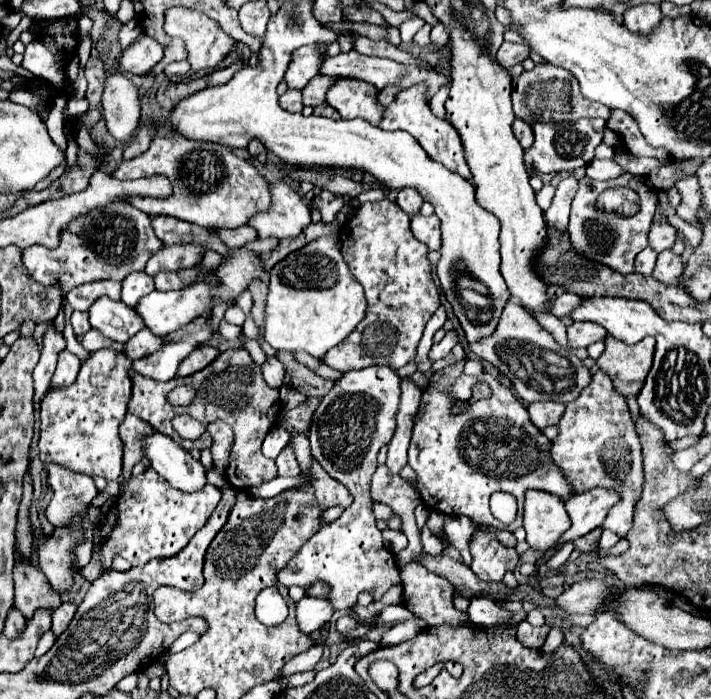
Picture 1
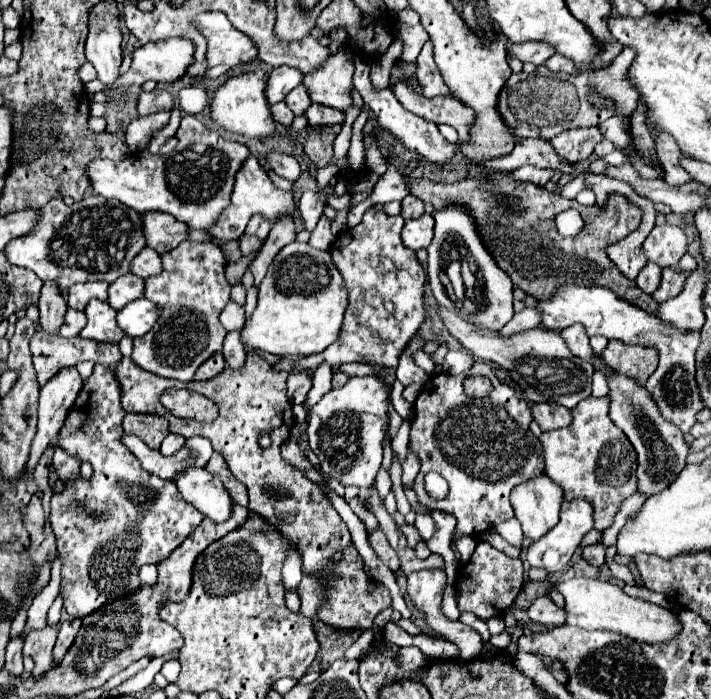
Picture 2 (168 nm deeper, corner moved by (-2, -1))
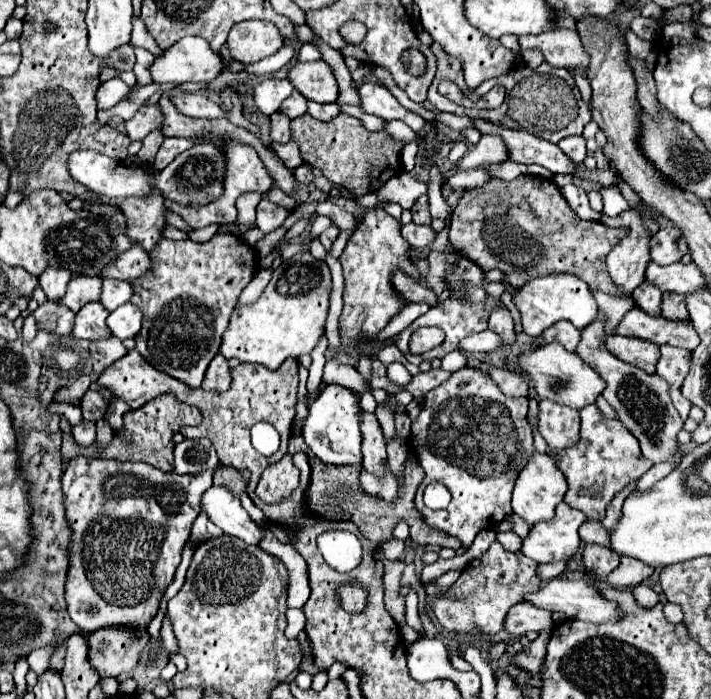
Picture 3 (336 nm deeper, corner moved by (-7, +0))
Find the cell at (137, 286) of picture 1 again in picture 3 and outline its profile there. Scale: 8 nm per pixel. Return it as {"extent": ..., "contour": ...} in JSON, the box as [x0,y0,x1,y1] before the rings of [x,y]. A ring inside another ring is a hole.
{"extent":[100,279,134,311],"contour":[[[104,279],[100,303],[102,303],[108,311],[114,311],[116,307],[128,303],[128,301],[130,301],[130,295],[134,295],[134,287],[130,287],[130,281]]]}

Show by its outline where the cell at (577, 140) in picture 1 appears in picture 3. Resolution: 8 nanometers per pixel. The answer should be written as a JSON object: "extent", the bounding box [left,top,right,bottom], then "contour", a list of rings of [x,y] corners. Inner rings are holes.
{"extent":[558,135,586,163],"contour":[[[570,135],[558,143],[558,147],[576,163],[584,161],[586,157],[586,137],[584,135]]]}

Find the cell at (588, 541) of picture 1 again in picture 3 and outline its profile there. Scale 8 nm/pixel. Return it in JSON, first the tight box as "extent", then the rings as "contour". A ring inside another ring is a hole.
{"extent":[582,545,618,577],"contour":[[[586,545],[582,553],[582,561],[588,571],[596,573],[598,577],[606,577],[618,567],[618,555],[602,545]]]}

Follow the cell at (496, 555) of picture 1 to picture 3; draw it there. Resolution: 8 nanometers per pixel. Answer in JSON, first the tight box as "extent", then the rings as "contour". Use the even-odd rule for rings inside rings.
{"extent":[432,541,540,635],"contour":[[[494,541],[490,545],[490,549],[480,557],[480,563],[478,567],[472,567],[472,573],[470,575],[460,575],[458,581],[448,589],[446,595],[442,595],[440,599],[436,599],[432,603],[432,609],[434,609],[434,615],[438,619],[438,623],[452,631],[452,633],[472,633],[472,625],[476,623],[484,635],[494,635],[502,629],[502,623],[506,621],[506,613],[508,609],[514,605],[514,603],[520,603],[528,593],[534,593],[538,591],[540,587],[540,579],[536,577],[536,565],[532,559],[528,559],[526,555],[522,553],[510,553],[506,551],[498,541]]]}

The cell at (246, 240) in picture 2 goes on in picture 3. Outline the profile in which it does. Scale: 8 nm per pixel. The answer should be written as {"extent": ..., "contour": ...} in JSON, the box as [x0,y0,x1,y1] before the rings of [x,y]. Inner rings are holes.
{"extent":[236,193,260,227],"contour":[[[246,193],[246,195],[242,195],[238,201],[236,201],[236,209],[238,209],[238,221],[242,223],[242,225],[246,225],[246,227],[254,227],[254,221],[256,221],[256,217],[254,217],[254,209],[256,209],[256,205],[260,203],[260,195],[258,193]]]}

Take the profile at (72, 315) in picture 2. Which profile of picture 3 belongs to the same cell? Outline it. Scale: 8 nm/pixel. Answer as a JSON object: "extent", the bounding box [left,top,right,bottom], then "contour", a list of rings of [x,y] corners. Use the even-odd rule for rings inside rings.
{"extent":[34,303,74,335],"contour":[[[44,303],[34,311],[36,325],[42,331],[56,333],[56,335],[70,335],[74,329],[74,311],[66,309],[64,305]]]}

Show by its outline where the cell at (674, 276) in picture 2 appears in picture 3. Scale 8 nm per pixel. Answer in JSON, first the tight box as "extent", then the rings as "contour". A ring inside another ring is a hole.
{"extent":[662,293,688,321],"contour":[[[664,293],[662,295],[662,315],[674,321],[686,321],[688,311],[684,303],[684,295],[678,293]]]}

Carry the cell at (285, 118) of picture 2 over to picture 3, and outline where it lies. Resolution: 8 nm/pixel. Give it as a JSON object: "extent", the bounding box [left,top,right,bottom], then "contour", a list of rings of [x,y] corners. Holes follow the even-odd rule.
{"extent":[270,111,290,143],"contour":[[[276,111],[274,115],[270,115],[272,121],[272,131],[270,137],[272,141],[280,141],[280,143],[288,143],[290,141],[290,119],[286,119],[286,115],[282,115],[280,111]]]}

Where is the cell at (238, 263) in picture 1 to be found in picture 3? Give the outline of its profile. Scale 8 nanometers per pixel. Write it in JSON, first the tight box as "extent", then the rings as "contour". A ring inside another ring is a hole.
{"extent":[106,303,142,339],"contour":[[[126,303],[126,305],[118,307],[106,319],[106,325],[110,327],[112,335],[118,339],[136,337],[140,331],[140,323],[142,323],[142,311],[138,311],[138,307],[134,307],[134,303]]]}

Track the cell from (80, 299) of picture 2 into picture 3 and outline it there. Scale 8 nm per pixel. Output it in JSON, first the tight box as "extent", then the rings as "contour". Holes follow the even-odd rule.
{"extent":[62,277,102,313],"contour":[[[74,277],[68,283],[66,295],[62,303],[70,307],[74,313],[80,311],[90,301],[98,301],[98,295],[102,293],[102,279],[100,277]]]}

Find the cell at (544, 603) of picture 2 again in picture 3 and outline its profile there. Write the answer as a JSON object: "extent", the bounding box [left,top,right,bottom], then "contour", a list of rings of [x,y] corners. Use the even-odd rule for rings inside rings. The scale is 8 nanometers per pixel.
{"extent":[504,601,554,635],"contour":[[[520,601],[516,603],[508,615],[506,615],[506,623],[504,623],[506,631],[510,631],[512,635],[526,635],[528,631],[542,631],[542,629],[552,629],[554,621],[552,621],[552,613],[542,609],[542,607],[534,607],[532,603]]]}

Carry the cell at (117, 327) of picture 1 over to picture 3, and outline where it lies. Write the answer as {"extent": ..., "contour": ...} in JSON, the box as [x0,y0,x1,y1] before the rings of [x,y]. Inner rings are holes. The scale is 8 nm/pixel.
{"extent":[74,303,110,339],"contour":[[[88,303],[84,305],[78,313],[76,313],[76,323],[74,323],[74,333],[84,333],[76,339],[108,339],[110,337],[110,329],[106,329],[106,319],[108,319],[108,311],[102,307],[102,303]]]}

